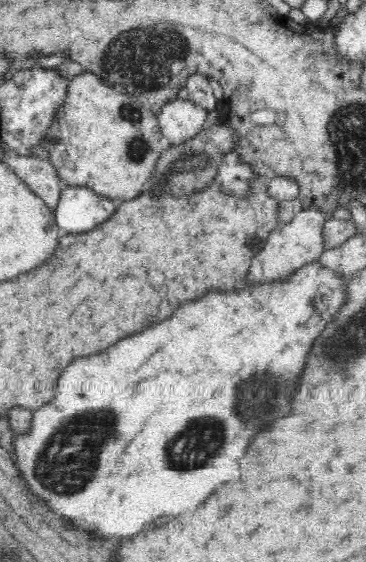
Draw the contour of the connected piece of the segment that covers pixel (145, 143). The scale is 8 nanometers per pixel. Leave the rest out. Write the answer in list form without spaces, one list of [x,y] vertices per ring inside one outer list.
[[[85,71],[68,80],[63,101],[55,108],[39,145],[48,152],[48,160],[63,185],[85,186],[118,202],[129,201],[136,198],[140,190],[146,190],[167,144],[161,136],[157,115],[150,107]]]

